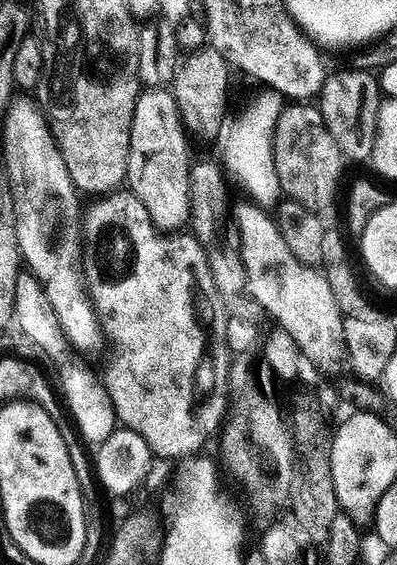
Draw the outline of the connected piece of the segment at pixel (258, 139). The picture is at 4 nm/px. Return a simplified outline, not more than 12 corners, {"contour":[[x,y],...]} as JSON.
{"contour":[[262,91],[229,122],[225,172],[259,207],[279,204],[274,128],[284,98]]}

